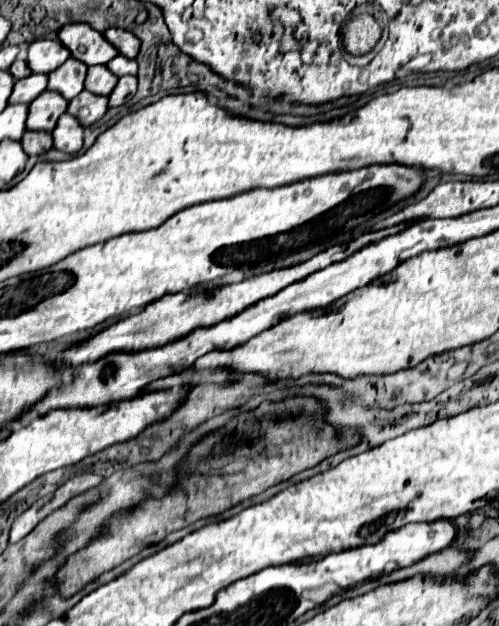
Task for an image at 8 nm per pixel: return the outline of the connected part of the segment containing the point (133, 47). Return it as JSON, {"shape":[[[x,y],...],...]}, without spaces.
{"shape":[[[106,29],[104,31],[104,37],[112,43],[112,45],[116,45],[116,49],[118,49],[118,53],[122,53],[124,57],[128,57],[128,59],[134,59],[136,55],[138,55],[138,49],[140,49],[140,41],[130,33],[130,31],[126,31],[126,29]]]}

